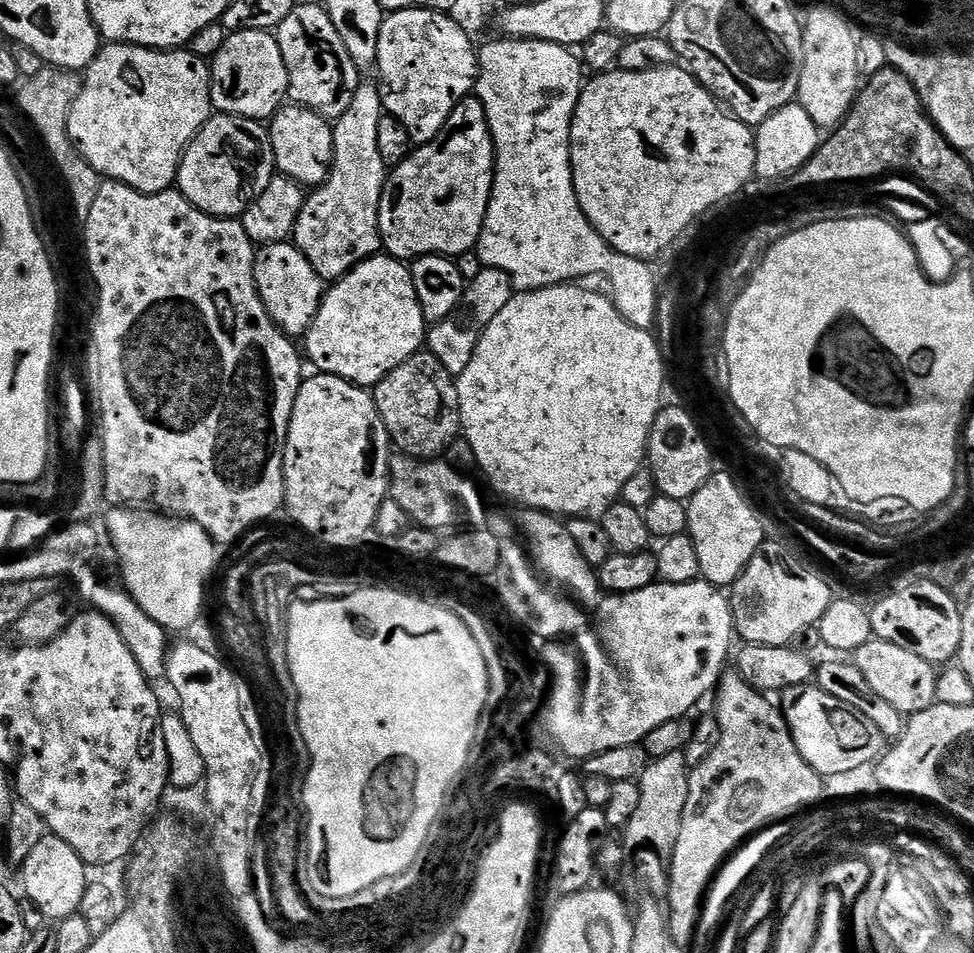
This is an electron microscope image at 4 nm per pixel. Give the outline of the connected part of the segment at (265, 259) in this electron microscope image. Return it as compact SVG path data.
M292 242L263 245L256 253L254 278L258 294L274 323L289 338L307 336L324 301L326 281L320 277L318 270L314 270L314 266L310 266L306 254L302 254L302 250Z

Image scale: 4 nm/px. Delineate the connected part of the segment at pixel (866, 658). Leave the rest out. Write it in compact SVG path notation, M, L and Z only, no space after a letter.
M871 639L866 641L854 653L854 662L858 670L862 670L862 675L866 677L866 682L874 686L874 690L894 710L901 714L911 714L921 712L936 703L936 691L938 690L938 668L926 658L918 658L911 650L906 650L902 646L894 646L894 642Z

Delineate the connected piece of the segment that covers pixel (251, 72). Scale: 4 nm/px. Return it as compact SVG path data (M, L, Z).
M242 30L231 33L228 41L222 46L222 50L218 50L218 54L211 57L210 71L212 73L212 107L217 113L225 116L241 116L247 120L268 122L288 100L286 62L282 58L282 50L271 31Z

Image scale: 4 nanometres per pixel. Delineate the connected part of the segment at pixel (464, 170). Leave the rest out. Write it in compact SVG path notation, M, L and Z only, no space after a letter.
M475 95L467 96L446 122L436 139L419 145L398 167L387 173L378 210L380 243L396 260L411 262L421 256L459 258L471 253L480 241L496 173L496 146L492 143L486 110Z

